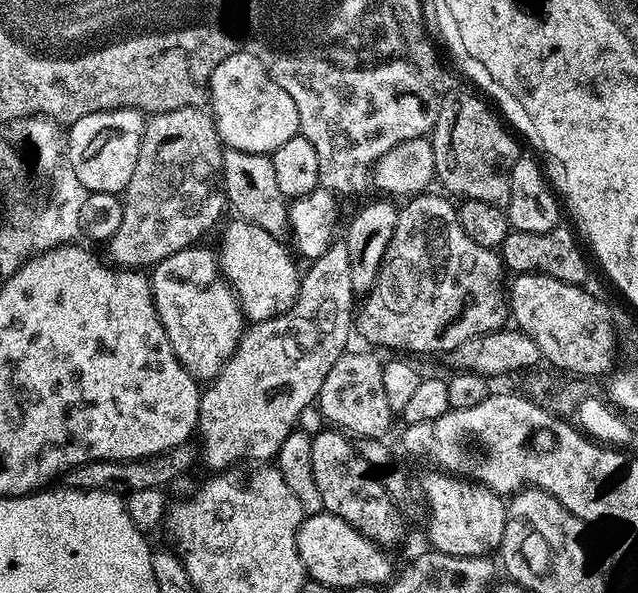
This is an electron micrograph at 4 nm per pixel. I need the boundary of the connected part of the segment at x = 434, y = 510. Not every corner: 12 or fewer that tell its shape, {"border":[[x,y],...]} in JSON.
{"border":[[427,470],[429,546],[497,552],[507,500],[466,477]]}

